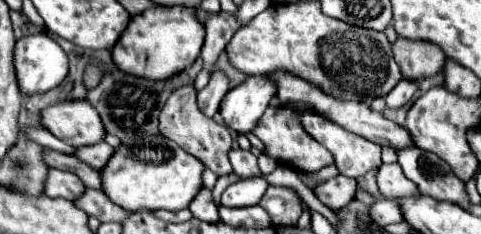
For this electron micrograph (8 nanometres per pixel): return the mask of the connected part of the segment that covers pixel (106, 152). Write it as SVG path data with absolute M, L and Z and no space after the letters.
M100 142L94 146L82 146L76 150L76 156L90 164L92 168L102 168L106 166L106 158L110 158L110 154L114 154L114 148L108 142Z

